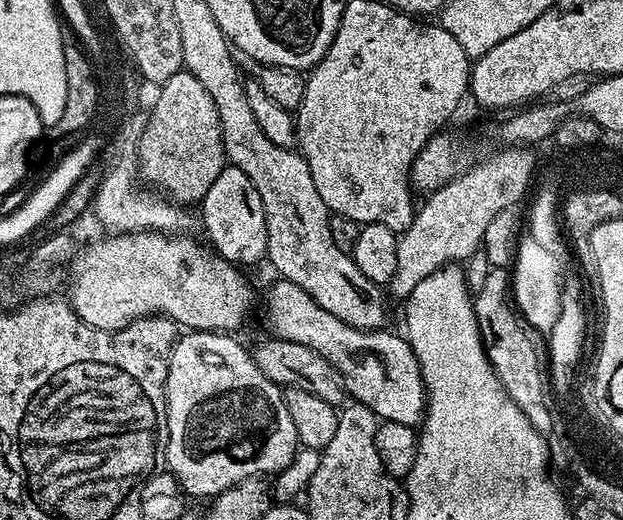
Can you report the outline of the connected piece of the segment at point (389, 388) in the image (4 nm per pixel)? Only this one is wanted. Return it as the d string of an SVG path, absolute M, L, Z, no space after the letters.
M282 277L274 281L276 283L272 285L271 292L267 295L267 323L271 326L270 334L274 338L297 341L297 345L309 345L313 353L321 353L321 357L325 357L325 361L329 361L329 365L333 365L333 369L337 369L337 373L343 378L344 392L354 402L369 408L376 419L397 421L410 427L422 424L423 412L427 406L427 391L423 388L417 357L411 344L402 334L394 335L393 332L387 331L388 329L363 331L333 317L333 313L327 312L326 309L321 309L321 305L317 305L317 301L313 301L313 297L309 297L309 293L301 289L301 285L293 285L293 281Z

